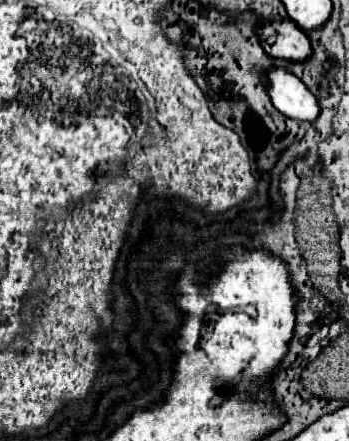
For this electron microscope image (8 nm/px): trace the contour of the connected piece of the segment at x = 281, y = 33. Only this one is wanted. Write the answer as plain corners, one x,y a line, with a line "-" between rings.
270,20
258,30
264,52
272,58
302,62
312,54
308,36
292,20

